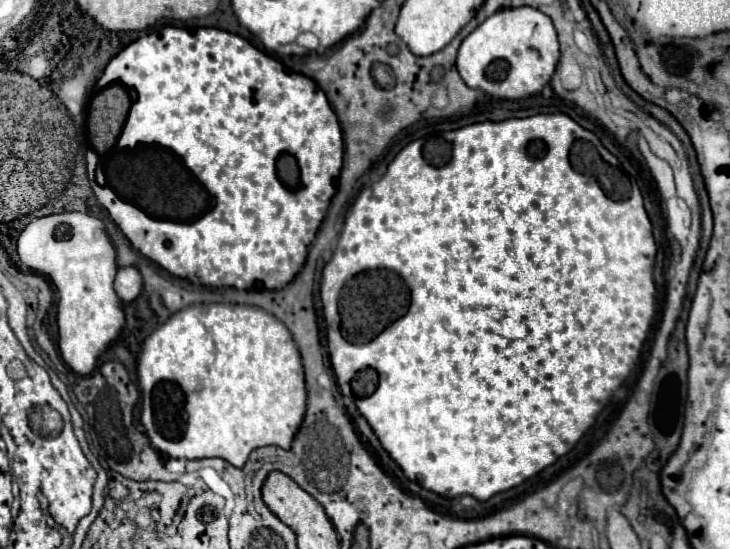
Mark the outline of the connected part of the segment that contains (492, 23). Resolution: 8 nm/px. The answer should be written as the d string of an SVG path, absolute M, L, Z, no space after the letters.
M530 6L498 10L486 18L458 50L458 72L470 88L480 88L494 98L518 100L538 94L552 78L560 58L558 36L552 20Z

